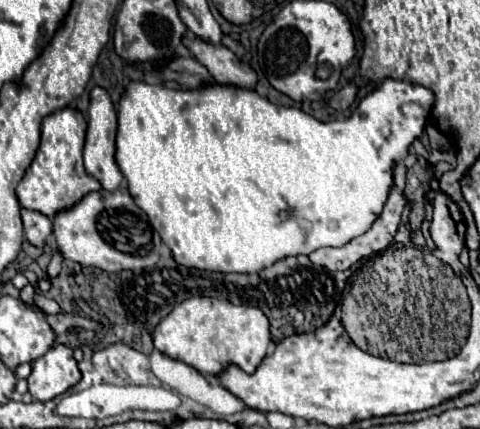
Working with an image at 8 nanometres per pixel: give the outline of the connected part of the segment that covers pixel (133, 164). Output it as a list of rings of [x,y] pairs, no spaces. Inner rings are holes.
[[[384,79],[378,87],[374,87],[368,95],[364,95],[356,107],[356,111],[348,119],[334,121],[318,121],[312,115],[304,113],[296,107],[282,107],[270,103],[266,97],[260,97],[252,89],[236,87],[236,85],[220,85],[210,83],[210,87],[200,87],[198,91],[182,91],[170,89],[166,85],[150,85],[144,81],[130,81],[126,91],[120,97],[118,105],[118,135],[116,135],[116,165],[128,181],[128,191],[138,203],[138,207],[148,215],[152,227],[160,233],[162,241],[170,247],[174,259],[184,267],[208,269],[208,271],[224,271],[224,273],[258,273],[266,265],[274,265],[278,259],[298,253],[312,253],[318,247],[324,247],[324,241],[330,241],[330,247],[342,247],[350,239],[364,235],[374,219],[382,213],[382,207],[388,199],[388,193],[394,185],[394,161],[404,159],[408,155],[410,145],[422,137],[424,125],[430,117],[430,109],[434,105],[434,93],[428,87]]]

